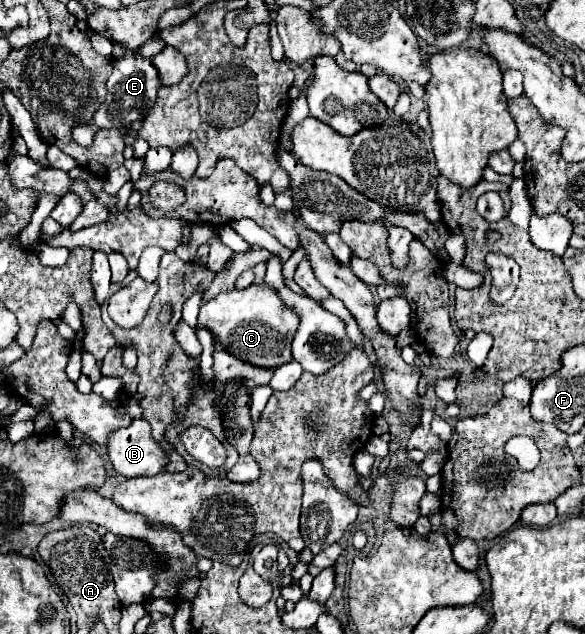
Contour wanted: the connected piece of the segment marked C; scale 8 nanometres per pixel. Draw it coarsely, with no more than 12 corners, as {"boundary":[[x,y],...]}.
{"boundary":[[269,285],[219,293],[197,327],[251,365],[293,359],[297,315]]}

